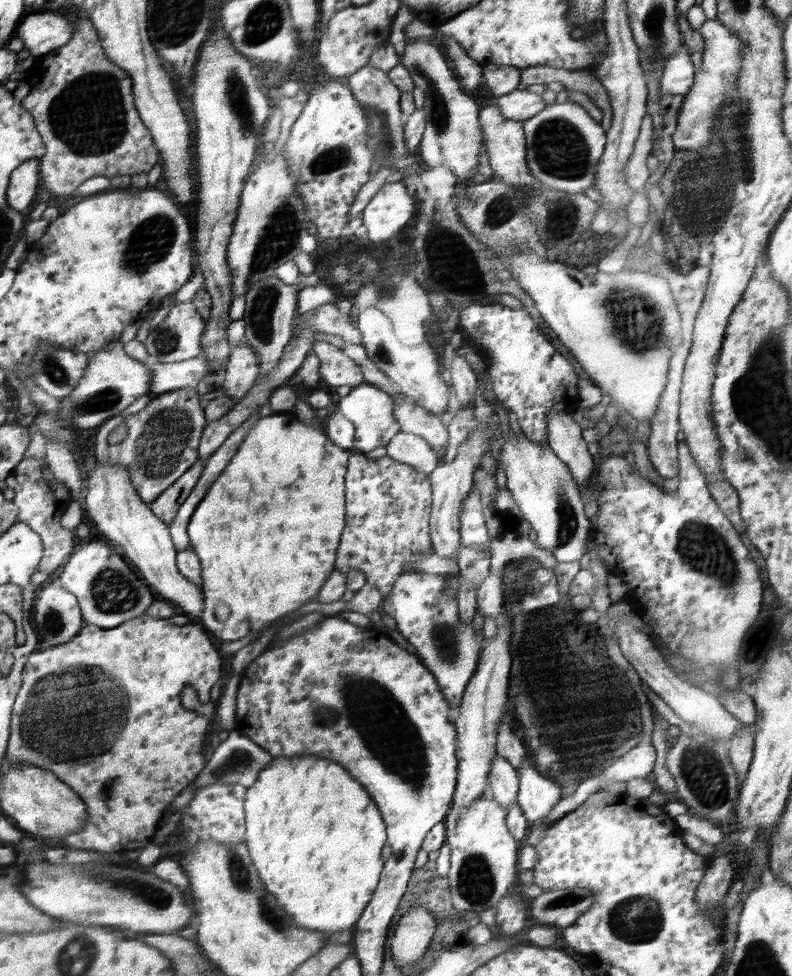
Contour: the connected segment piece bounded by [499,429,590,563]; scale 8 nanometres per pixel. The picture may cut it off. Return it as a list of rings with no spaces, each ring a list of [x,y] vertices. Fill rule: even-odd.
[[[513,430],[504,436],[504,444],[500,450],[499,469],[506,473],[506,489],[512,493],[523,517],[536,532],[538,548],[554,554],[559,563],[580,562],[586,552],[586,536],[590,530],[590,522],[584,514],[584,502],[580,500],[580,492],[576,486],[570,466],[550,448],[542,448],[540,444],[530,442],[525,435],[516,438]]]

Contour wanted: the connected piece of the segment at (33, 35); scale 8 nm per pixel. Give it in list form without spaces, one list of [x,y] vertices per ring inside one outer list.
[[[56,12],[30,15],[21,24],[16,36],[21,38],[33,56],[41,58],[66,46],[76,34],[71,18]]]

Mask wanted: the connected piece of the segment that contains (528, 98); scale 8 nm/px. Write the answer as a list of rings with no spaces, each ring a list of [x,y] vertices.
[[[518,89],[498,97],[496,104],[502,109],[504,117],[520,122],[531,119],[548,106],[541,95]]]

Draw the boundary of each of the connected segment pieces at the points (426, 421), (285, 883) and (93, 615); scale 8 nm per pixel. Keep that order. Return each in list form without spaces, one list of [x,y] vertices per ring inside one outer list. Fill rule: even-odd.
[[[406,398],[394,401],[394,419],[400,425],[400,431],[422,436],[436,452],[448,446],[446,419],[432,414],[423,406],[416,405]]]
[[[278,756],[274,757],[271,764],[260,772],[258,780],[247,789],[248,804],[243,804],[244,808],[248,808],[248,836],[244,836],[245,844],[251,860],[256,860],[256,868],[260,868],[260,880],[264,880],[264,888],[268,888],[272,896],[276,896],[276,902],[282,906],[284,912],[290,914],[296,927],[321,931],[326,935],[353,929],[374,898],[381,879],[380,872],[383,872],[382,866],[386,866],[384,859],[380,858],[380,850],[387,844],[387,824],[365,788],[356,784],[350,774],[344,772],[344,768],[332,760],[326,762],[326,758],[320,760],[318,756]]]
[[[94,542],[77,549],[72,560],[64,568],[60,580],[79,598],[88,624],[92,623],[102,628],[116,628],[144,616],[159,600],[156,591],[126,556],[116,554],[112,546],[104,542]]]

